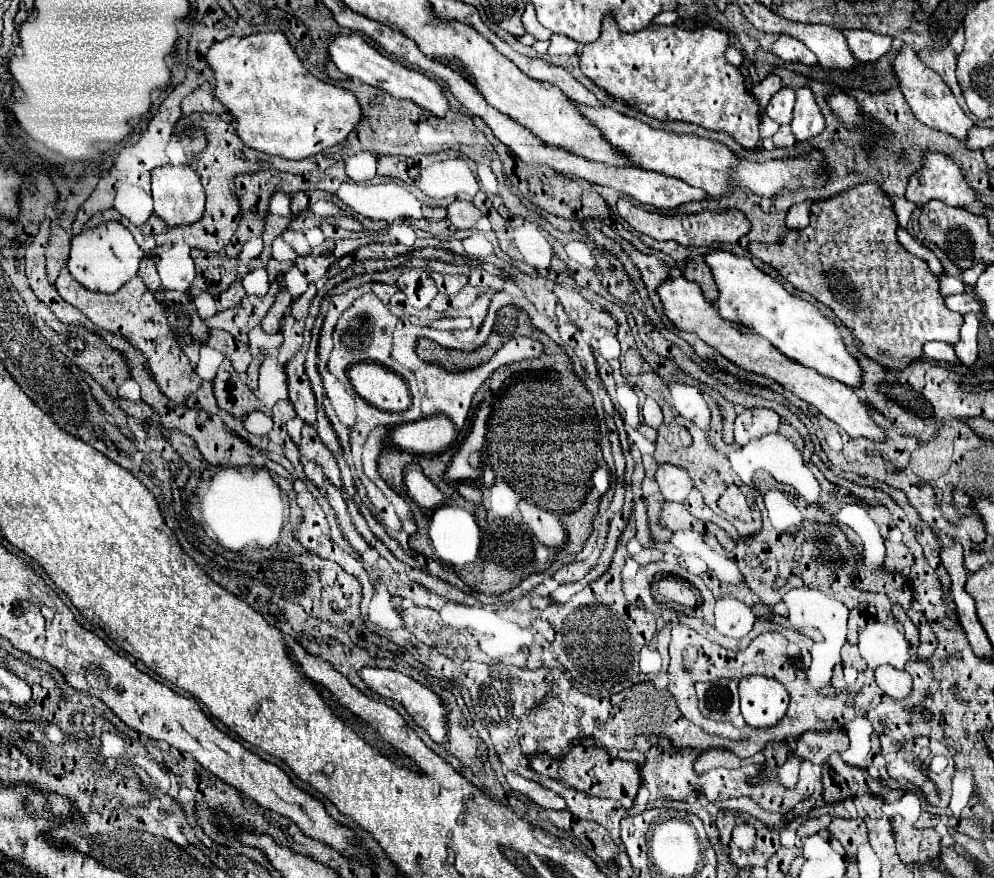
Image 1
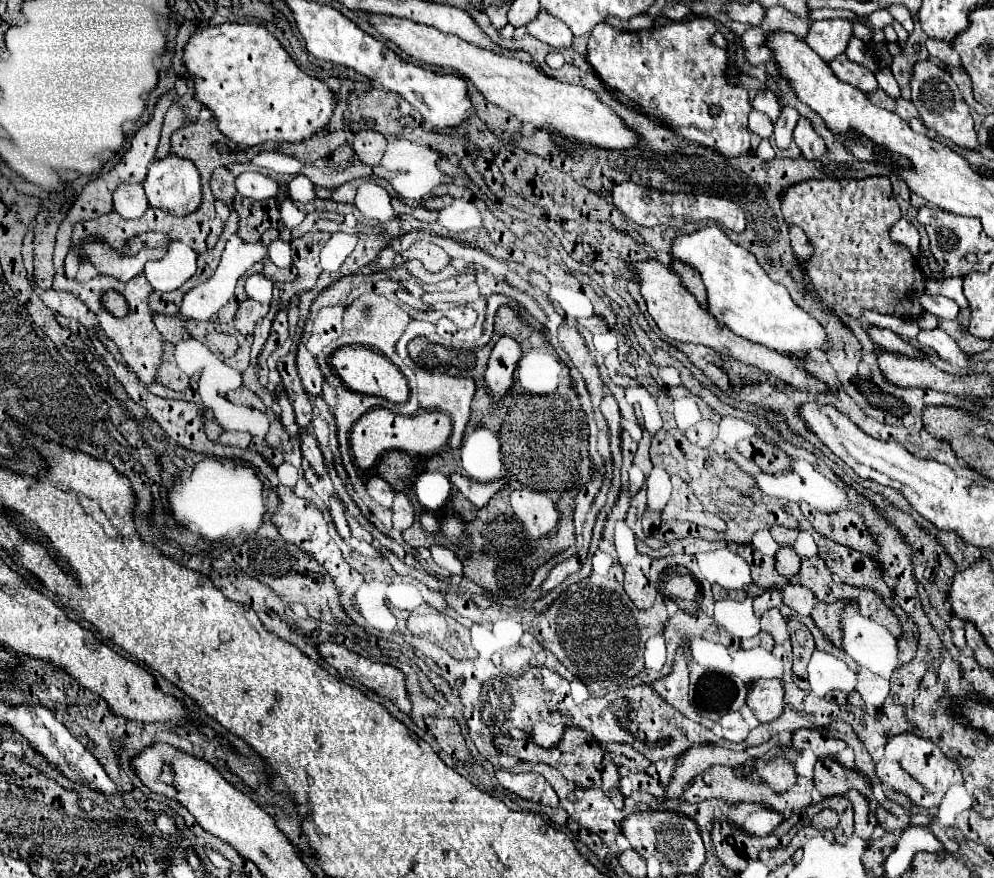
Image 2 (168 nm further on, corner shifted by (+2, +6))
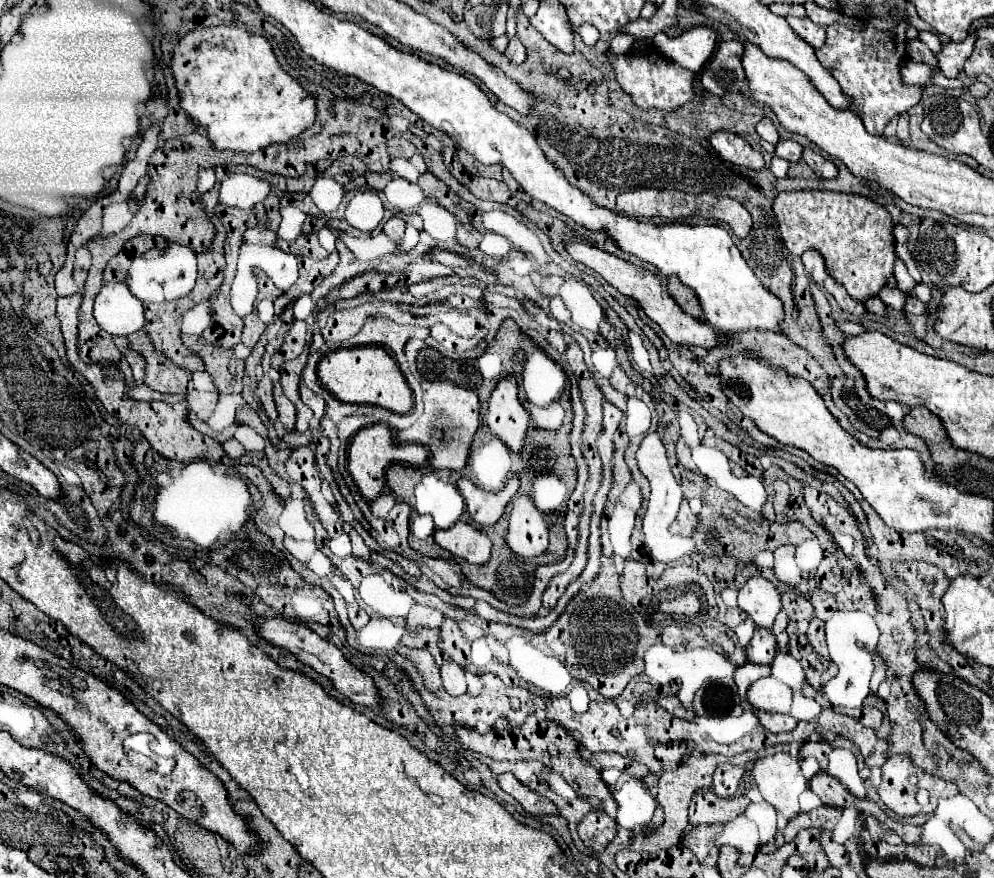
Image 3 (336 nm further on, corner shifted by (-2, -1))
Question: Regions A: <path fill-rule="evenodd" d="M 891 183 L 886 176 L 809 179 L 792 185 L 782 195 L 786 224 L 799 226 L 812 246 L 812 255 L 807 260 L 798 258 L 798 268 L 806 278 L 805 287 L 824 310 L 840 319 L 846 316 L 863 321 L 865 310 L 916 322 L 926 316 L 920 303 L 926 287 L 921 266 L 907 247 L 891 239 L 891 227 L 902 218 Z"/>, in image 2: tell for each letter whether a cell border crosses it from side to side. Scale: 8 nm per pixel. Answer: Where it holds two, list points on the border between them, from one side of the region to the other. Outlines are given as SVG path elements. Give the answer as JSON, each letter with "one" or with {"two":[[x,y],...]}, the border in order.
{"A":"one"}

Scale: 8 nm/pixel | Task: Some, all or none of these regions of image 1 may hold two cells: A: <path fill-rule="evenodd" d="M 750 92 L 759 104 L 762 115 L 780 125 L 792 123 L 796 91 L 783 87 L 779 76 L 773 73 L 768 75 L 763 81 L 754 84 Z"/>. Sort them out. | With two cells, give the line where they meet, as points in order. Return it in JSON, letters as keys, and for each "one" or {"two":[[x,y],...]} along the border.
{"A":{"two":[[782,86],[767,103],[763,114]]}}

